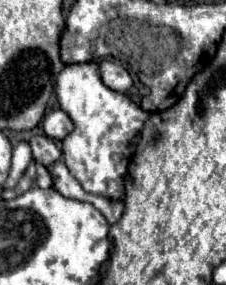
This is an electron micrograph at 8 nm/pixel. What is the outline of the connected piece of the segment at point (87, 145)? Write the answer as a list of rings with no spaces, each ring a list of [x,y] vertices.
[[[96,62],[64,66],[56,80],[56,96],[60,108],[74,122],[74,132],[62,140],[64,162],[70,174],[90,194],[110,200],[124,200],[128,164],[132,160],[130,142],[144,128],[150,114],[136,106],[128,96],[106,88],[98,76]]]

